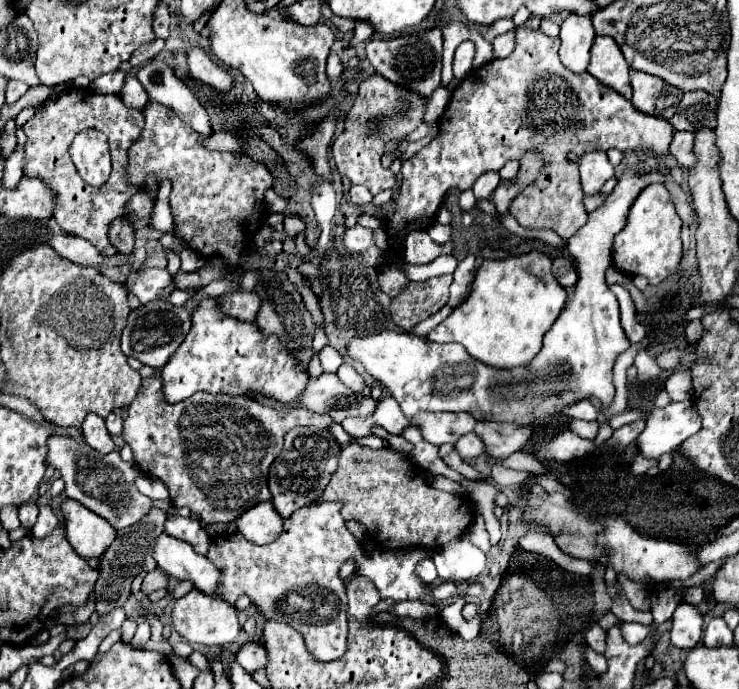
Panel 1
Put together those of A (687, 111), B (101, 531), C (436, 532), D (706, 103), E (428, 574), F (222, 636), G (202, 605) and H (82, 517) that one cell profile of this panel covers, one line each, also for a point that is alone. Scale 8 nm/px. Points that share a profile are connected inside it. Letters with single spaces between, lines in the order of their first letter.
A D
B H
C
E
F G

